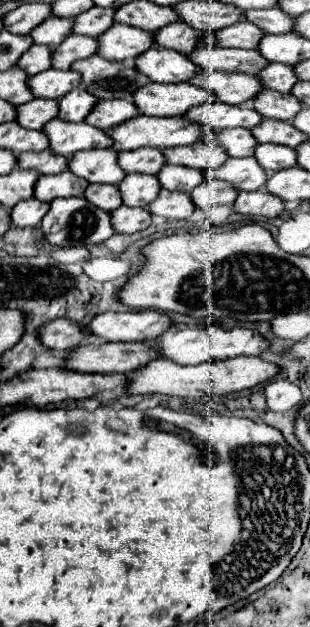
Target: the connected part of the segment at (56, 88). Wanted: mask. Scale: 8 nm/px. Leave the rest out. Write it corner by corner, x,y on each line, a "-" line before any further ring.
50,68
48,72
40,72
36,76
30,76
28,86
32,88
32,94
36,98
60,100
64,94
68,94
80,82
82,82
82,76
76,70

